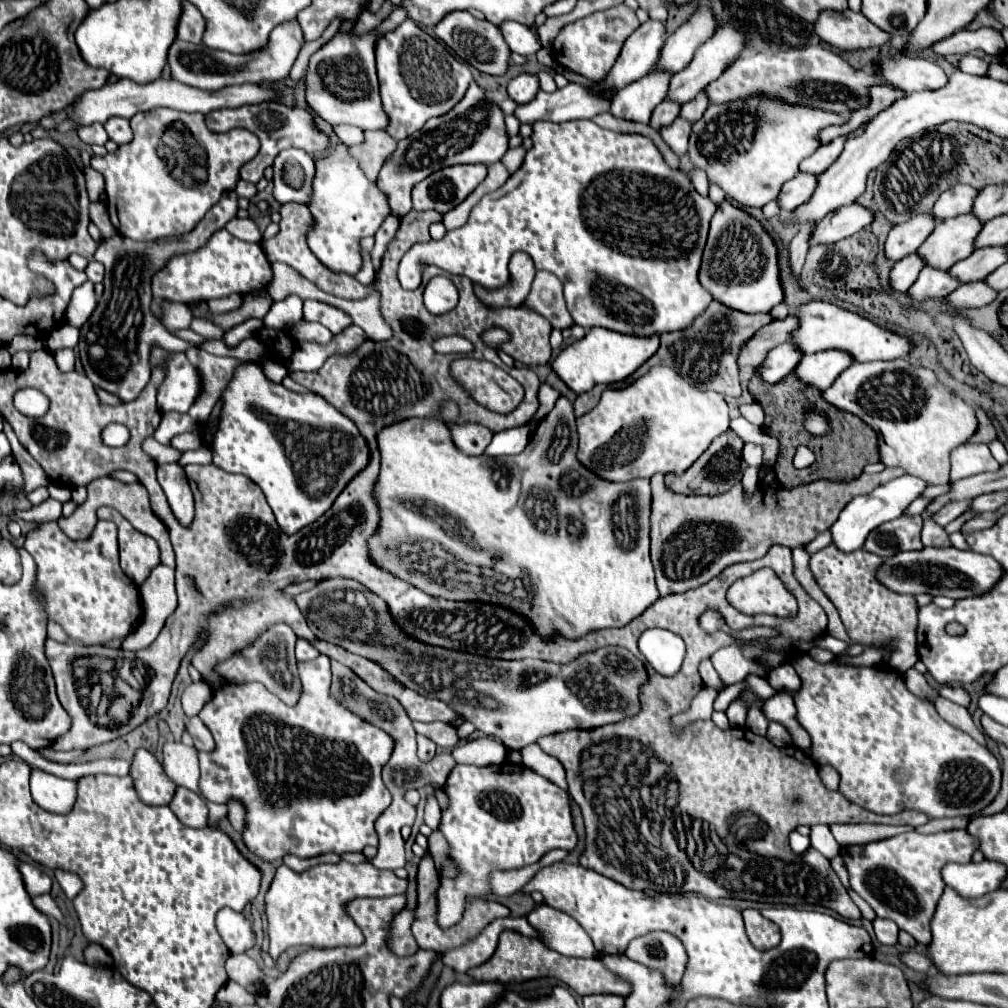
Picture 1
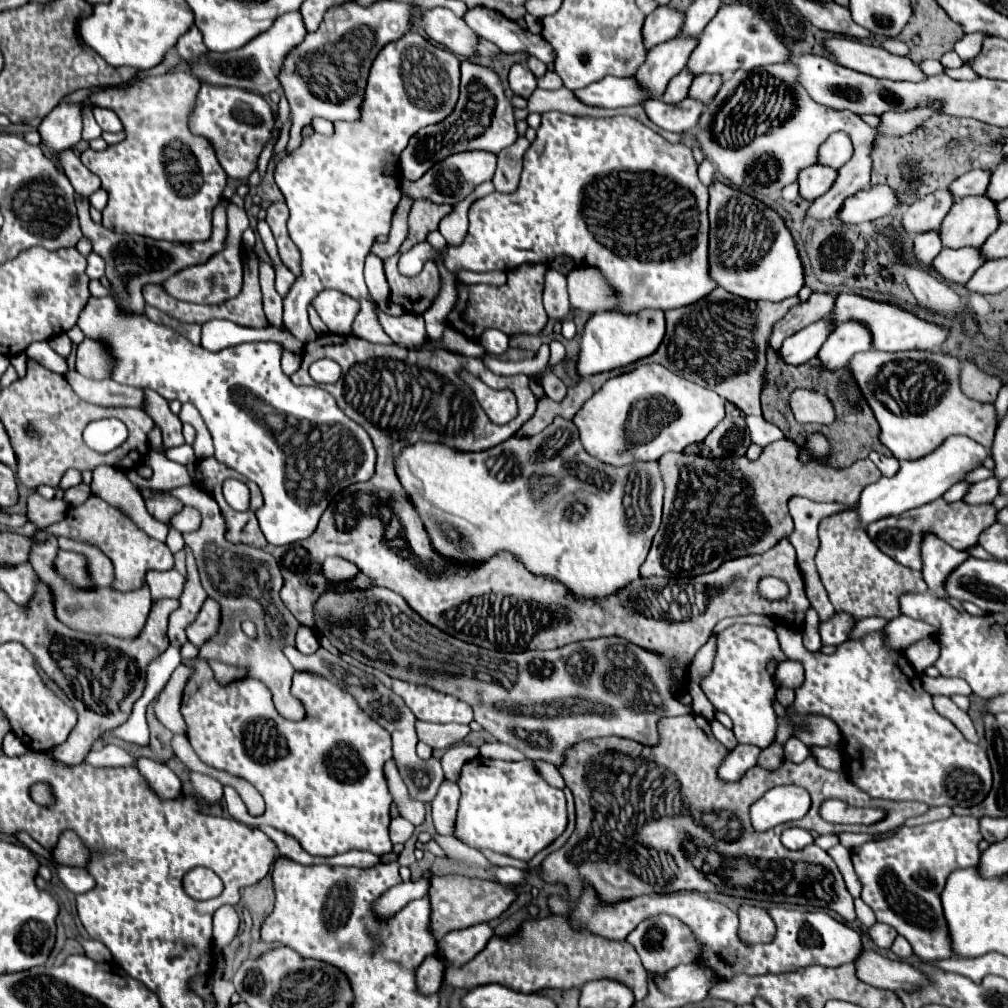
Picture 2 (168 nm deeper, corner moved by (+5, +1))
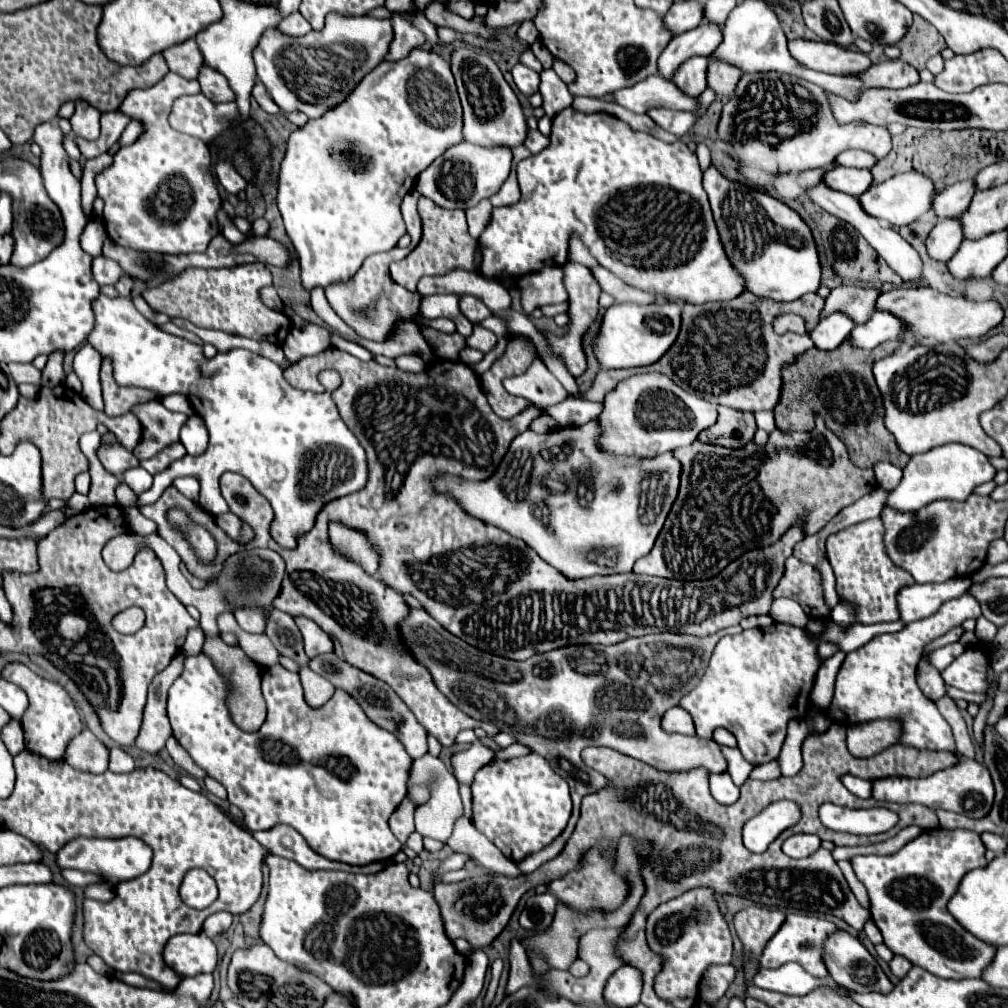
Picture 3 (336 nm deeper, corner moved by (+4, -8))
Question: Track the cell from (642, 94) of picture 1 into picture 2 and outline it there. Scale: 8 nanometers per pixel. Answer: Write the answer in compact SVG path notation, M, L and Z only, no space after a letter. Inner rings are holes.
M682 34L674 36L670 42L662 42L648 52L646 62L638 68L636 78L646 90L660 98L668 82L686 66L690 50L698 46L698 38L686 38Z

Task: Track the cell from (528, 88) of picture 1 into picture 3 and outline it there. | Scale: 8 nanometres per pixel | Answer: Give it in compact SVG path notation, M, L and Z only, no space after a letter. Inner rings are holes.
M517 63L513 67L513 81L515 81L517 89L527 97L531 97L533 93L539 91L539 75L521 63Z

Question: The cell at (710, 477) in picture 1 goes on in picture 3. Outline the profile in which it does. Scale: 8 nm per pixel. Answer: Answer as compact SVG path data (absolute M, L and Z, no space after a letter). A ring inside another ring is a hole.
M717 407L719 419L713 427L699 435L701 443L715 443L727 449L741 449L753 441L757 431L755 419L747 411L735 411L731 407Z

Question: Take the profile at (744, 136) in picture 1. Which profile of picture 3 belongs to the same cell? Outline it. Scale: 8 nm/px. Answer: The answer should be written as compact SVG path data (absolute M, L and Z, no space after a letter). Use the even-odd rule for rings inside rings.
M747 73L739 79L735 97L723 105L717 135L731 145L729 155L739 163L737 171L745 177L745 183L763 191L775 183L773 175L827 167L845 149L869 151L875 159L883 159L891 151L891 135L885 127L839 125L819 85L775 73ZM793 89L799 89L799 97L791 95Z

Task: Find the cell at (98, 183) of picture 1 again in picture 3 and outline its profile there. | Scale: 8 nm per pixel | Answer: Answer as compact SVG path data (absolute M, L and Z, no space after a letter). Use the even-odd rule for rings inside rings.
M89 221L83 235L81 235L81 247L85 253L89 253L91 257L97 257L101 255L101 247L103 247L103 241L107 239L107 233L105 233L105 227L101 225L101 221Z

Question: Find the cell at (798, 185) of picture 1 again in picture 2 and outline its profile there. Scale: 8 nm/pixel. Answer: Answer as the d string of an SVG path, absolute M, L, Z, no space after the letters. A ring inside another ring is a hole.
M822 164L808 166L806 170L802 170L798 174L800 196L806 200L816 200L818 196L822 196L824 192L830 190L836 176L838 176L838 170L834 170L830 166L822 166Z

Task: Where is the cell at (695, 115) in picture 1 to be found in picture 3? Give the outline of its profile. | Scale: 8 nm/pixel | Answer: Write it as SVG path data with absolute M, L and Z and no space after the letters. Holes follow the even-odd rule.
M709 63L707 67L707 87L717 95L733 95L739 77L741 71L735 71L735 67L727 67L723 63Z

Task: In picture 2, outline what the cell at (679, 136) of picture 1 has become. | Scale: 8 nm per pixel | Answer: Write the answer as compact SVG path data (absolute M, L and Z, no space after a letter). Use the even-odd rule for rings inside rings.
M690 96L678 104L666 104L660 98L652 98L644 104L644 110L656 126L682 134L698 122L698 118L704 110L704 104Z

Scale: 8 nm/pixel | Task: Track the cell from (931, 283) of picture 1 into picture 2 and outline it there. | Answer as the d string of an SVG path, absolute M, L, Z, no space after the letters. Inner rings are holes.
M966 246L966 248L944 248L934 258L934 268L940 272L946 280L966 284L970 276L986 262L986 256L982 254L982 248Z

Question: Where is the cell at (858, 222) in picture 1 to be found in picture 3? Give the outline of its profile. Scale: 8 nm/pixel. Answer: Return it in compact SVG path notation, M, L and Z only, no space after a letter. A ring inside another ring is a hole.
M901 173L901 175L895 175L893 179L887 179L885 183L871 185L859 197L859 203L861 203L861 207L863 207L863 211L867 215L883 219L883 221L887 221L893 227L899 227L899 225L909 225L915 219L919 219L923 213L927 213L929 207L931 207L933 193L935 193L933 191L933 183L925 175Z

